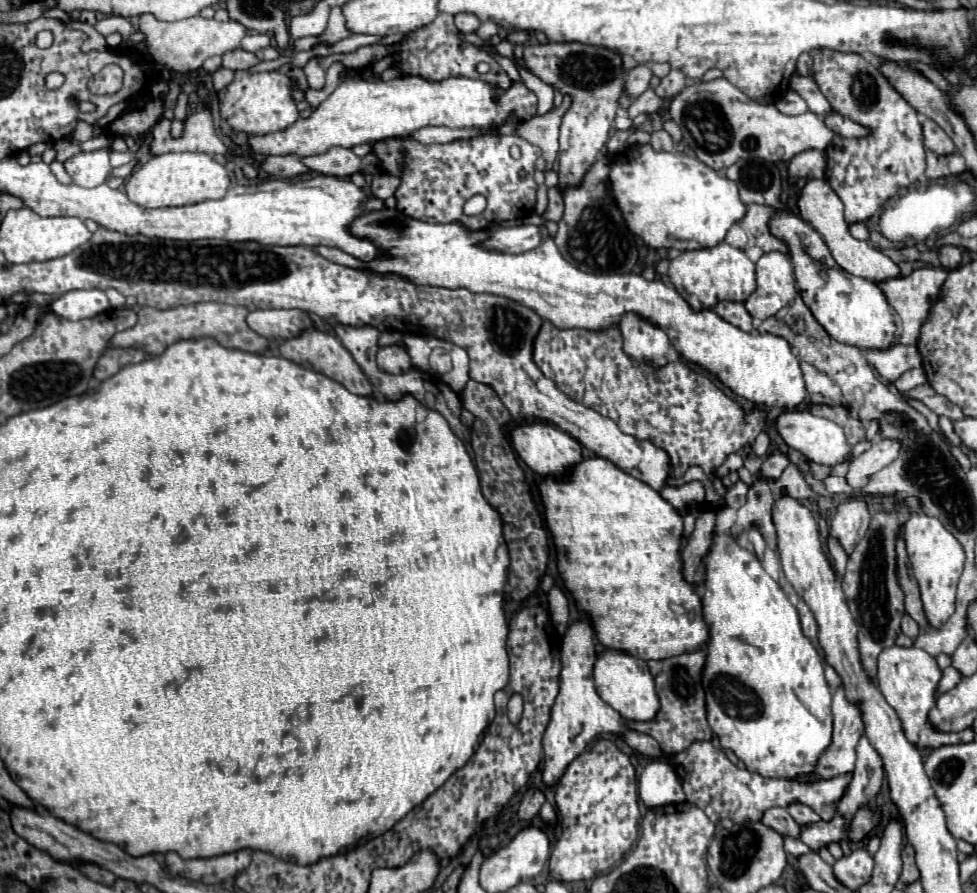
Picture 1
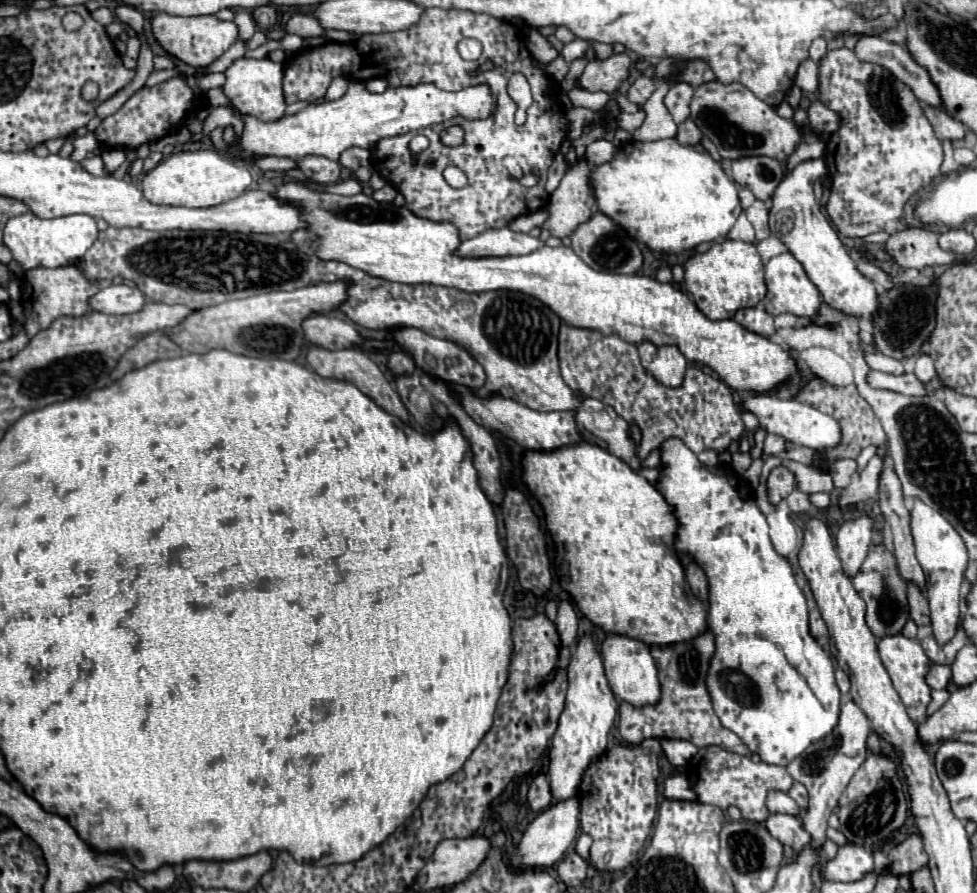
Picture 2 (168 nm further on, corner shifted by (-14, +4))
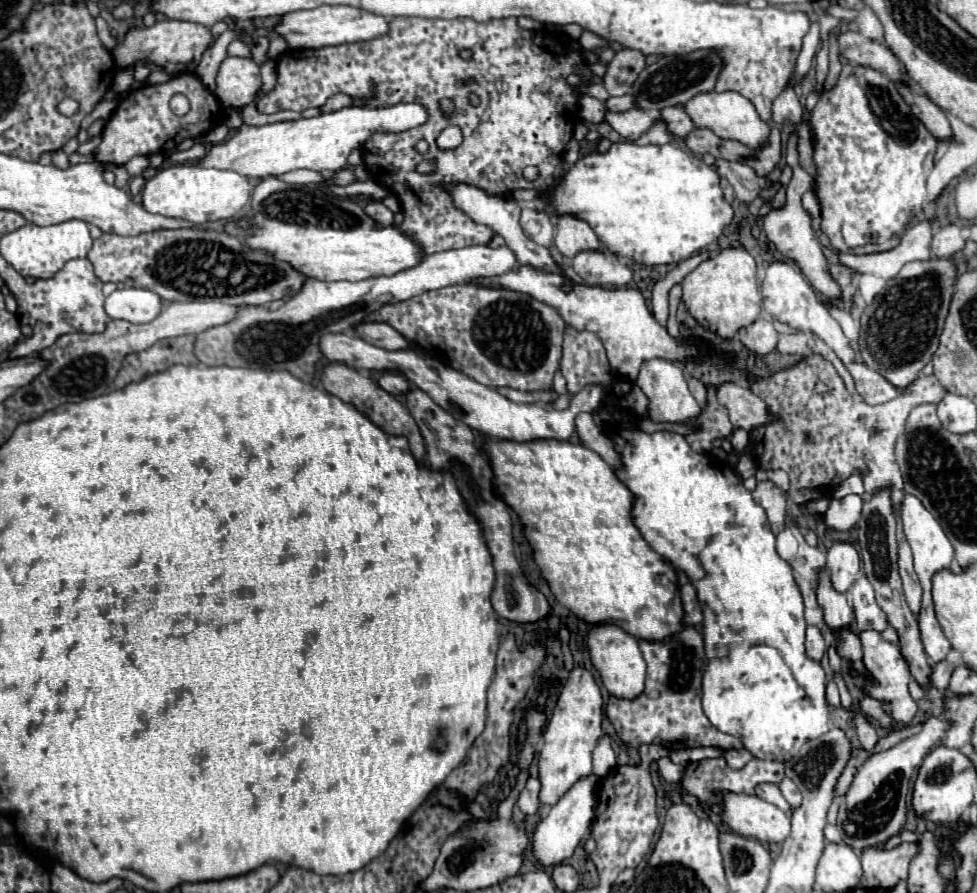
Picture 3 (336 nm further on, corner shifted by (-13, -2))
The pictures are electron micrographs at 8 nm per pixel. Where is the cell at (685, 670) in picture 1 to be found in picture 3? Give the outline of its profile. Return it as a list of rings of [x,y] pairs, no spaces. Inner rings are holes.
[[[685,626],[685,630],[679,634],[673,634],[661,642],[639,640],[639,648],[647,662],[645,692],[635,700],[611,696],[607,702],[607,716],[625,746],[639,748],[641,744],[661,744],[667,750],[713,746],[725,752],[743,748],[741,740],[711,726],[701,710],[701,676],[705,666],[705,650],[703,636],[693,626]]]

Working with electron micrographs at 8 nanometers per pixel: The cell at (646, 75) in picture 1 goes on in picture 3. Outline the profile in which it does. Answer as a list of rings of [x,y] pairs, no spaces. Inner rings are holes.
[[[625,94],[619,98],[609,98],[605,104],[607,104],[607,110],[611,110],[611,112],[625,112],[625,110],[635,108],[635,100],[631,94]]]

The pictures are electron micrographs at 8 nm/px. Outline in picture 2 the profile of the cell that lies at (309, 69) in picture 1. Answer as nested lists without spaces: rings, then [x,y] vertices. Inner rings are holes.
[[[334,78],[326,96],[324,96],[324,100],[338,100],[340,96],[346,94],[346,90],[348,90],[348,80],[346,78]]]

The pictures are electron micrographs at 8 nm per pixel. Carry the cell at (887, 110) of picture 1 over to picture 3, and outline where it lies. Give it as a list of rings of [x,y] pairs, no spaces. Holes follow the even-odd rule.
[[[843,64],[837,84],[821,94],[809,122],[815,132],[813,160],[817,166],[815,192],[823,218],[821,230],[831,240],[831,246],[851,254],[881,252],[897,246],[909,218],[927,200],[927,176],[933,170],[937,140],[913,116],[893,80],[873,68],[853,64]]]

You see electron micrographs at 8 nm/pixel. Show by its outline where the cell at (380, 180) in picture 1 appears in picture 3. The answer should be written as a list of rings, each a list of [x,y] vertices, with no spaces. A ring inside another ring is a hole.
[[[377,200],[369,202],[365,206],[365,212],[377,222],[377,226],[389,226],[393,222],[393,212],[383,202],[377,202]]]

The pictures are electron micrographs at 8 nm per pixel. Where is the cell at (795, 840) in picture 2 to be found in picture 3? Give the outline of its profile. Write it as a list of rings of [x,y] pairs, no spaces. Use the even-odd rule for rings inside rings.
[[[729,794],[723,796],[723,822],[737,834],[757,838],[763,844],[781,844],[785,838],[789,838],[791,822],[785,812],[781,812],[777,806],[763,802],[759,796],[749,794]]]

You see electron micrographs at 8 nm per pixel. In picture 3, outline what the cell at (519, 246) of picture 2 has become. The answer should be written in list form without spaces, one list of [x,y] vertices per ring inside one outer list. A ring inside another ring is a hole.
[[[465,246],[459,250],[445,250],[429,254],[417,268],[399,272],[397,276],[379,276],[359,282],[325,282],[309,278],[303,288],[291,296],[283,306],[271,310],[267,306],[243,306],[241,312],[229,324],[199,332],[195,338],[195,356],[205,366],[243,366],[289,370],[293,376],[311,382],[315,374],[315,362],[321,358],[319,336],[327,332],[349,332],[361,324],[369,312],[379,310],[385,304],[409,300],[429,290],[437,290],[451,284],[463,284],[475,278],[503,274],[515,268],[517,258],[507,246]]]

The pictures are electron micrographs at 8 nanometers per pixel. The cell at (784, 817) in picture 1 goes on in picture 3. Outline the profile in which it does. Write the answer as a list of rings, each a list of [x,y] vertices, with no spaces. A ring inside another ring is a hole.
[[[761,784],[761,786],[757,786],[757,796],[759,798],[763,798],[765,802],[769,802],[769,804],[775,804],[777,808],[781,808],[783,812],[791,812],[791,806],[787,804],[787,800],[781,796],[781,790],[779,790],[779,786],[775,786],[775,784]]]

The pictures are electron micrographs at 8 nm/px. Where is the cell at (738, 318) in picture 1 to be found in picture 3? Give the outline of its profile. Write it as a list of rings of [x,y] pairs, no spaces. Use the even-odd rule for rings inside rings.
[[[755,320],[753,324],[739,330],[741,342],[757,354],[769,354],[777,344],[777,336],[779,334],[773,328],[773,322],[767,320]]]

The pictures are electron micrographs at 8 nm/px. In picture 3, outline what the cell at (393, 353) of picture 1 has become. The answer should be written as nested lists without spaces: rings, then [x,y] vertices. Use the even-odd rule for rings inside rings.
[[[383,372],[383,376],[379,378],[379,386],[393,396],[405,394],[409,390],[409,382],[399,372]]]

